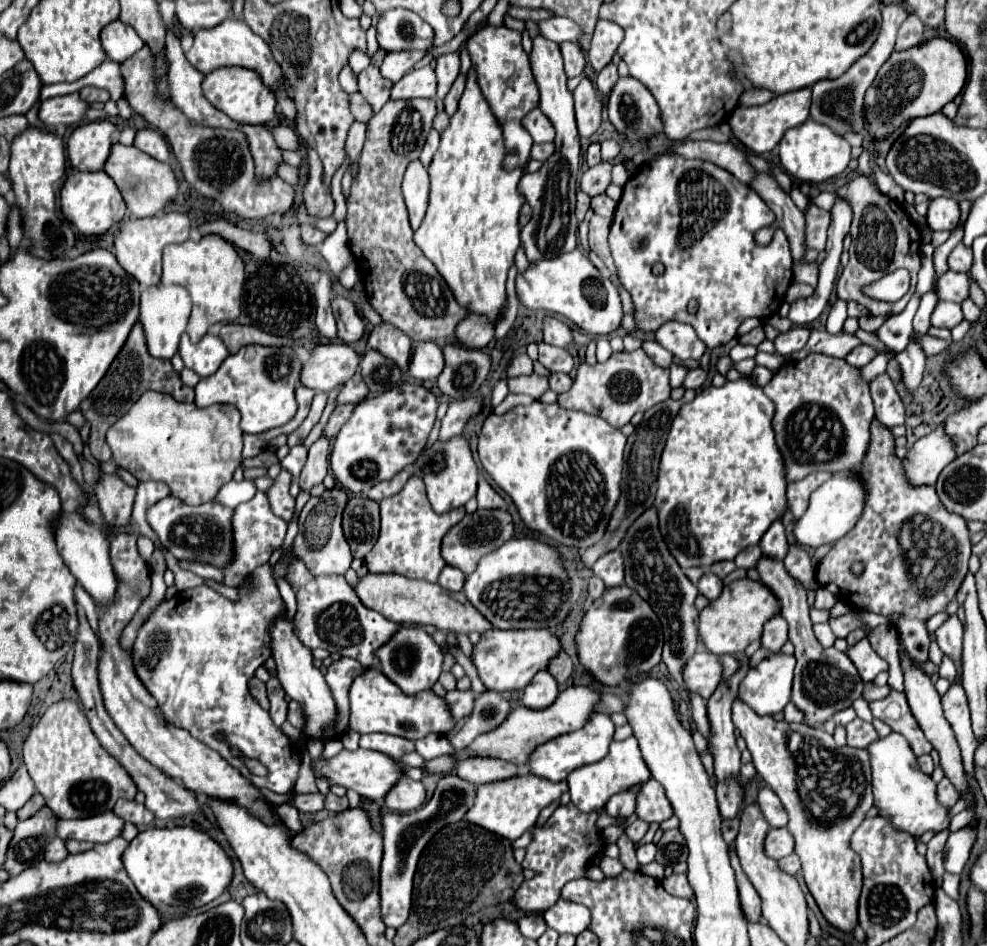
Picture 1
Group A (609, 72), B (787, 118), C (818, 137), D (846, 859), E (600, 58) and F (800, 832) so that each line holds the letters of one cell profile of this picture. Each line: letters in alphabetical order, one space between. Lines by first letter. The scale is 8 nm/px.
A
B
C
D F
E

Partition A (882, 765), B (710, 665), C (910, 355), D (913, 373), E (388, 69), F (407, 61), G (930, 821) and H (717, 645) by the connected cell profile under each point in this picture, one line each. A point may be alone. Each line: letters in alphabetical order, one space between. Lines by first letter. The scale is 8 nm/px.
A G
B
C D
E F
H

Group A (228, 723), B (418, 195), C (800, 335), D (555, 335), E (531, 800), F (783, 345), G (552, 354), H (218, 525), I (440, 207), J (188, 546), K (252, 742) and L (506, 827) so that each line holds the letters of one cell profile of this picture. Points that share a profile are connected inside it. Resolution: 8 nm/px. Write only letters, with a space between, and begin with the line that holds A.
A K
B
C F
D
E L
G
H J
I

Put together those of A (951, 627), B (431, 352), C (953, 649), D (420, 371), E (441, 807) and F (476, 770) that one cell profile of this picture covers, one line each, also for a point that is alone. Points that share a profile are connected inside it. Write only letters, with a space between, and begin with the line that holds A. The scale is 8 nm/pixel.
A C
B D
E
F

